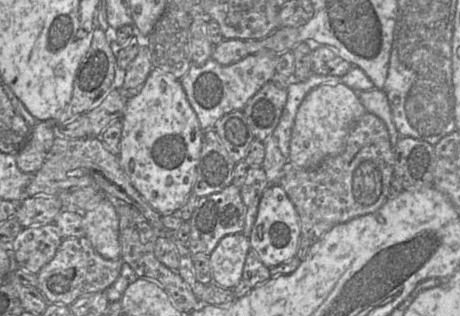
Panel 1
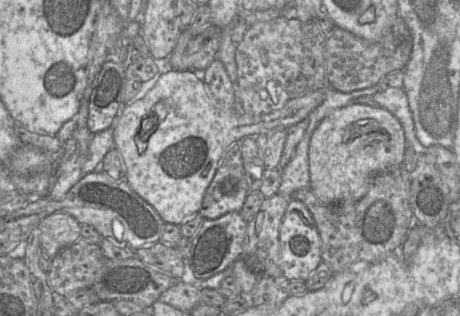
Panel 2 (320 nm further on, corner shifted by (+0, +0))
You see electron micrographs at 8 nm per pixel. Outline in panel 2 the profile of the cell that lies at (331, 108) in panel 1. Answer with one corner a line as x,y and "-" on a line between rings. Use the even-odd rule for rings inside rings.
350,104
335,109
319,123
311,136
310,189
325,205
357,201
366,194
375,174
401,167
406,144
402,125
383,108

